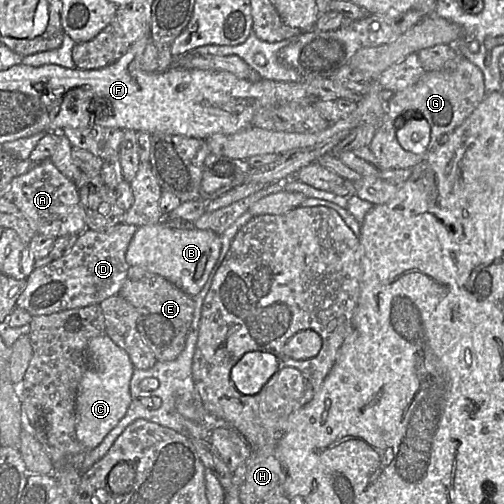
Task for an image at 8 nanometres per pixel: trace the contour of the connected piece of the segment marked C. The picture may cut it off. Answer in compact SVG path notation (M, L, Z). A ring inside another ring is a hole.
M106 335L89 340L86 362L75 401L75 429L79 442L86 451L90 451L98 446L126 415L132 401L130 380L135 368L127 352Z

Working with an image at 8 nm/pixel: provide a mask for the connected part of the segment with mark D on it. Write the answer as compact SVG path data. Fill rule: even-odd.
M122 223L105 231L85 229L66 255L32 271L16 307L36 317L99 304L108 297L118 295L130 268L125 254L137 228Z

